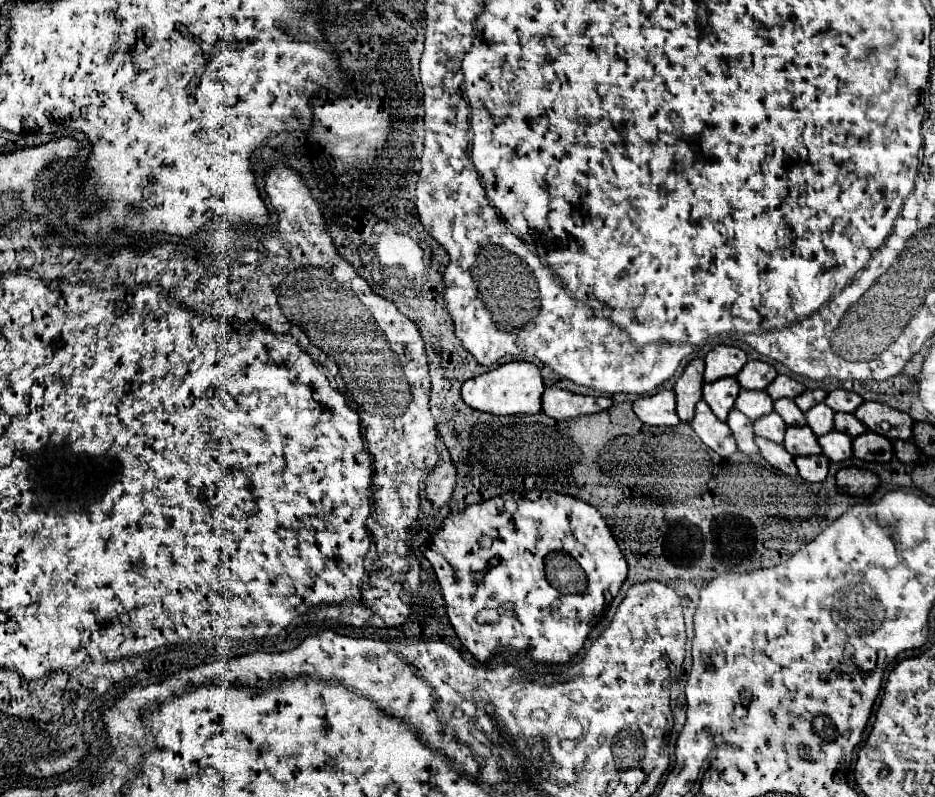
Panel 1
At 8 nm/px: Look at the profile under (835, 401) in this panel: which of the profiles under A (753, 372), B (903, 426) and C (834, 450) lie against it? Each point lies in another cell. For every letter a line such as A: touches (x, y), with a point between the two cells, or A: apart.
A: apart
B: touches (858, 406)
C: apart

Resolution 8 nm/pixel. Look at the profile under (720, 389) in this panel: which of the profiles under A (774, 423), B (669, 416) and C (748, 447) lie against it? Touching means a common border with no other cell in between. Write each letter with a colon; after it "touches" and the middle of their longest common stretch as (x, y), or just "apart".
A: apart
B: apart
C: touches (729, 413)

